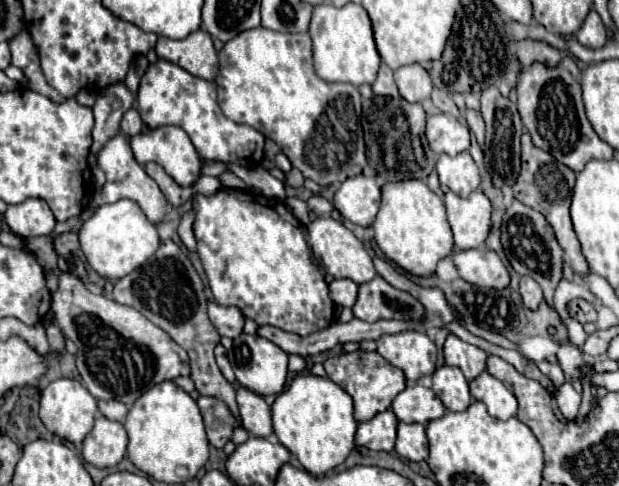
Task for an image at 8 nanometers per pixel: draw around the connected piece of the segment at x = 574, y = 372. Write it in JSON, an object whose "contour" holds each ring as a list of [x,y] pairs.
{"contour":[[[571,342],[559,346],[557,358],[559,358],[559,366],[565,370],[567,378],[583,376],[583,374],[579,372],[579,366],[589,366],[589,362],[587,362],[587,358],[583,356],[583,352],[579,352],[577,346],[573,346]]]}

